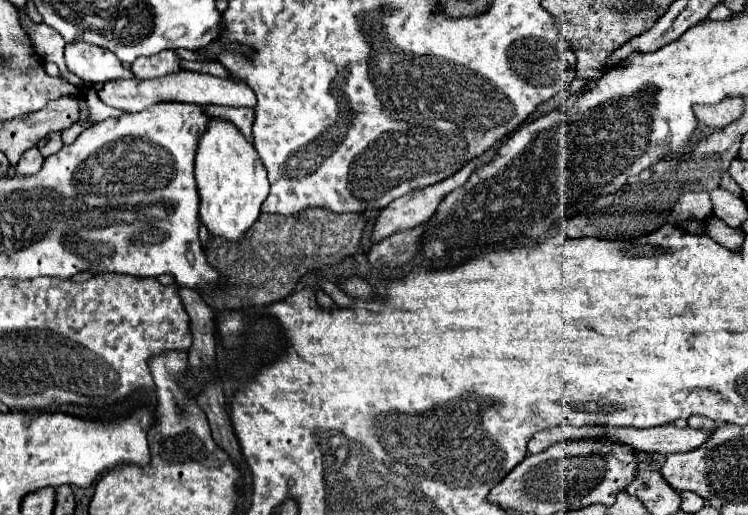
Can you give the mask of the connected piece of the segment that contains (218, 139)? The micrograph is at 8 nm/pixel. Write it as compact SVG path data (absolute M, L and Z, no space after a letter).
M214 118L208 126L208 132L200 138L198 154L196 154L196 182L198 182L198 194L200 194L200 218L202 218L202 224L208 228L208 232L228 242L242 240L246 232L250 230L250 226L260 216L260 206L268 196L268 178L266 178L266 170L262 162L258 160L258 152L232 122Z

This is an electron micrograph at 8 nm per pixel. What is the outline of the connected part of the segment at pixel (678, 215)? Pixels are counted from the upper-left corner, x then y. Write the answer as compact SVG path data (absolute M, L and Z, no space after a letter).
M684 192L678 200L678 204L674 204L674 210L670 214L670 224L676 224L680 220L686 218L696 218L696 220L704 220L712 214L712 202L708 198L706 192Z

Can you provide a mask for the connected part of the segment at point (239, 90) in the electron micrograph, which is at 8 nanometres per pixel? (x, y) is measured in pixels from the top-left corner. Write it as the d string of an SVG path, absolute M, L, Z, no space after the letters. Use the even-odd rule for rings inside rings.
M182 70L178 74L170 74L154 80L138 80L138 78L120 78L108 80L106 88L98 92L98 98L112 108L122 112L142 112L160 100L178 100L178 102L196 102L196 104L220 104L220 106L256 106L254 90L248 84L220 80L210 74Z

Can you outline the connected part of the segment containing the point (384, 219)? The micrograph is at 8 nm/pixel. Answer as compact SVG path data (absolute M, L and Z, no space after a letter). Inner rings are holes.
M498 142L494 148L490 148L490 152L486 152L486 156L482 156L482 160L474 160L474 164L466 164L466 168L462 168L462 172L456 172L454 176L450 176L450 180L442 180L440 184L434 184L434 186L430 186L430 188L424 188L424 190L418 190L418 192L410 192L410 194L406 194L406 196L402 196L402 198L396 198L392 204L388 204L386 210L380 210L380 214L376 216L376 222L374 222L376 226L374 226L374 230L372 230L370 240L372 240L374 244L378 244L378 242L386 240L388 236L392 236L392 234L396 234L396 232L402 232L402 230L420 226L422 222L428 222L430 216L436 212L438 202L440 202L450 190L460 188L460 186L468 180L470 172L472 172L476 166L480 166L482 162L486 162L486 160L490 160L490 158L494 156L494 152L496 152L498 146L500 146L500 142Z

